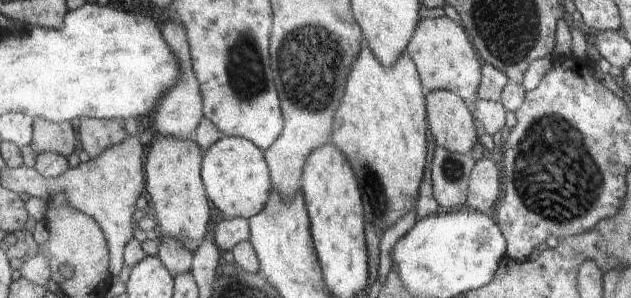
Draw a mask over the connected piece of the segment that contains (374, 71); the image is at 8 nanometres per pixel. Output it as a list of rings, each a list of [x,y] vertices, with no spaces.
[[[364,45],[348,78],[348,98],[344,98],[342,106],[335,114],[332,143],[342,150],[353,166],[359,180],[360,194],[363,196],[366,221],[376,226],[380,239],[388,228],[392,228],[414,208],[419,199],[429,164],[426,93],[416,63],[407,52],[400,57],[396,66],[387,69],[382,66],[374,51]]]

